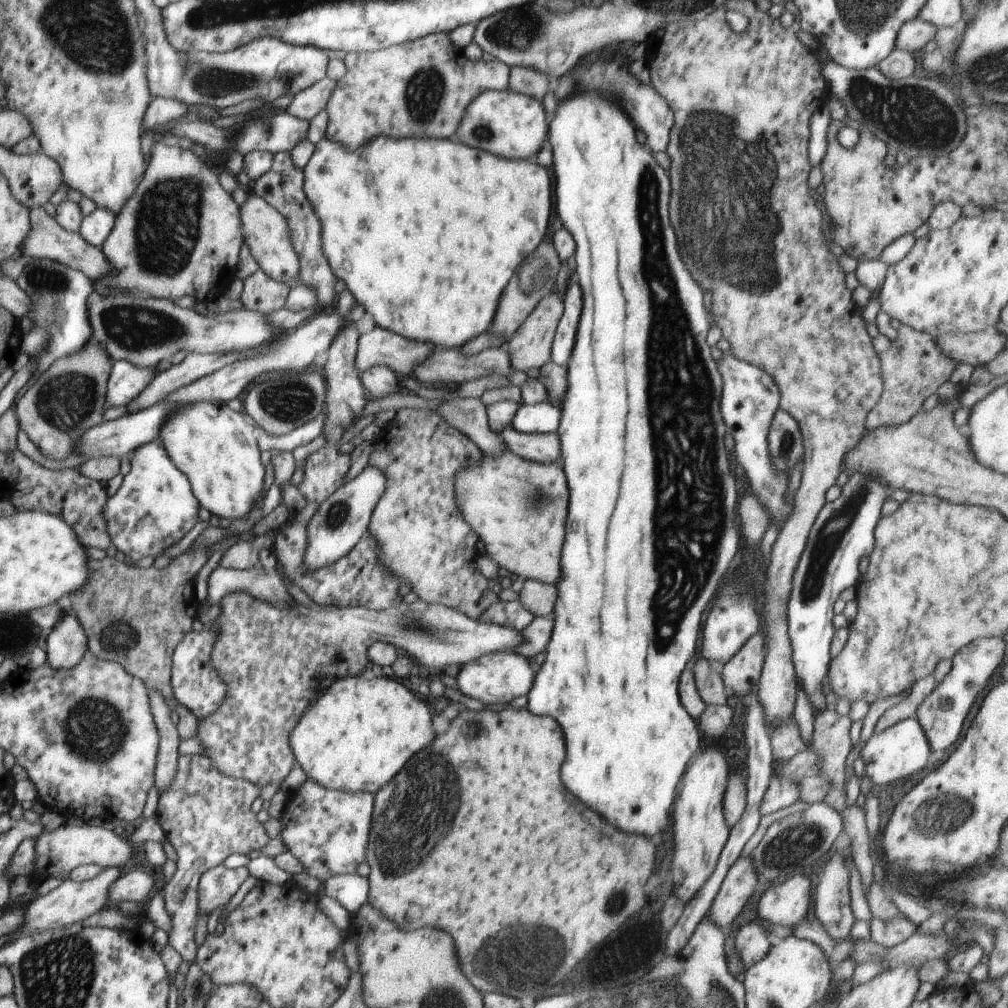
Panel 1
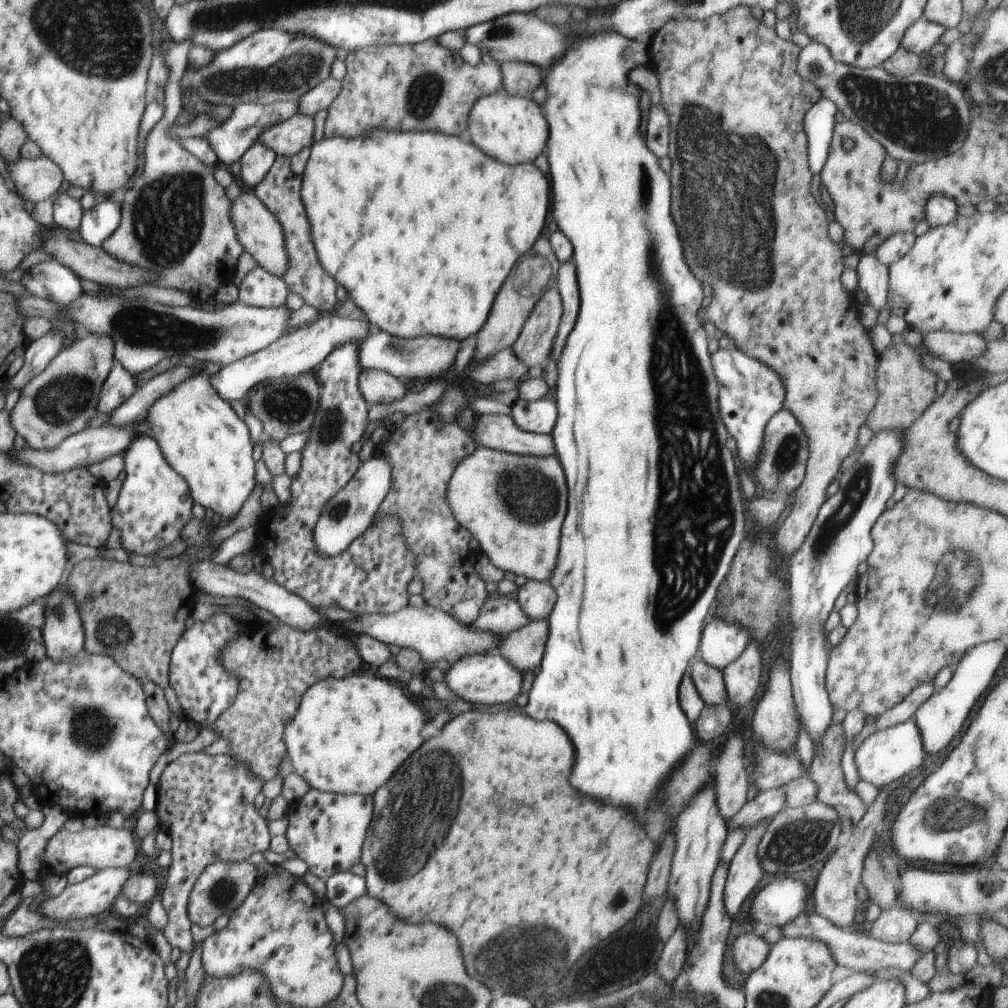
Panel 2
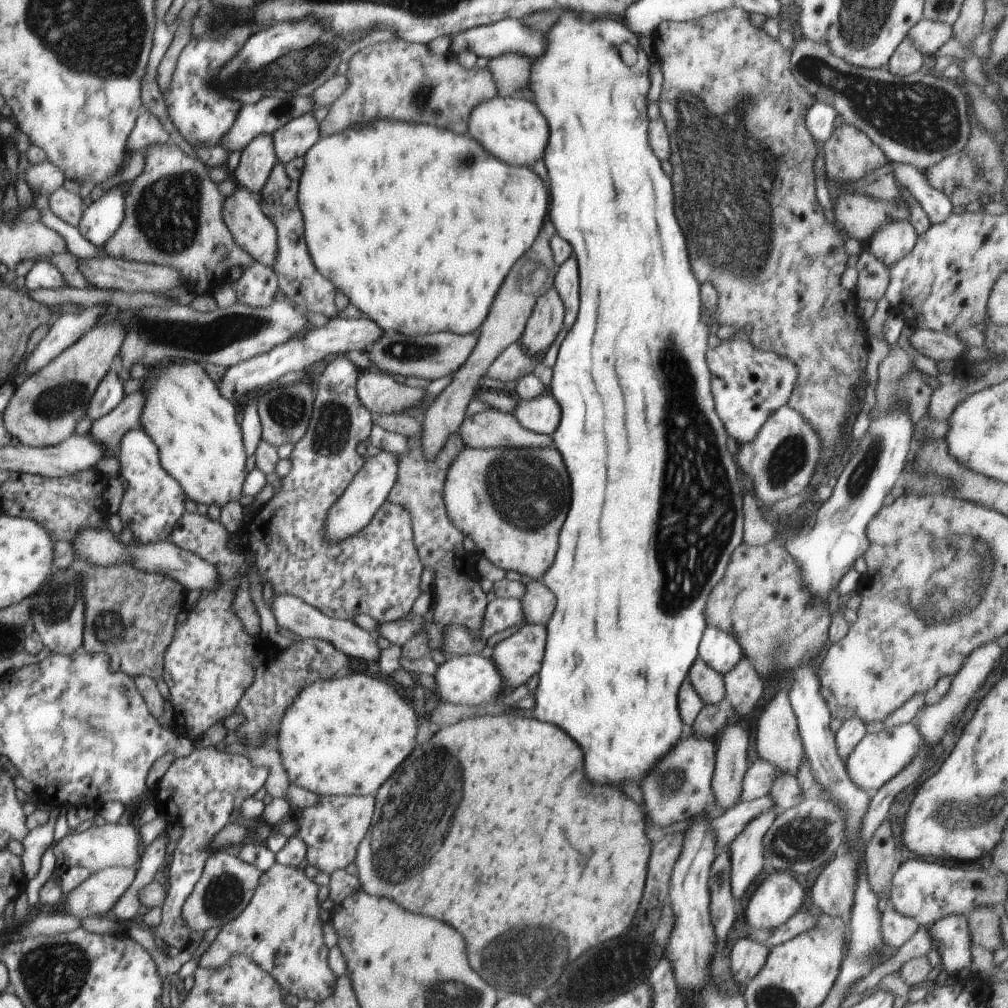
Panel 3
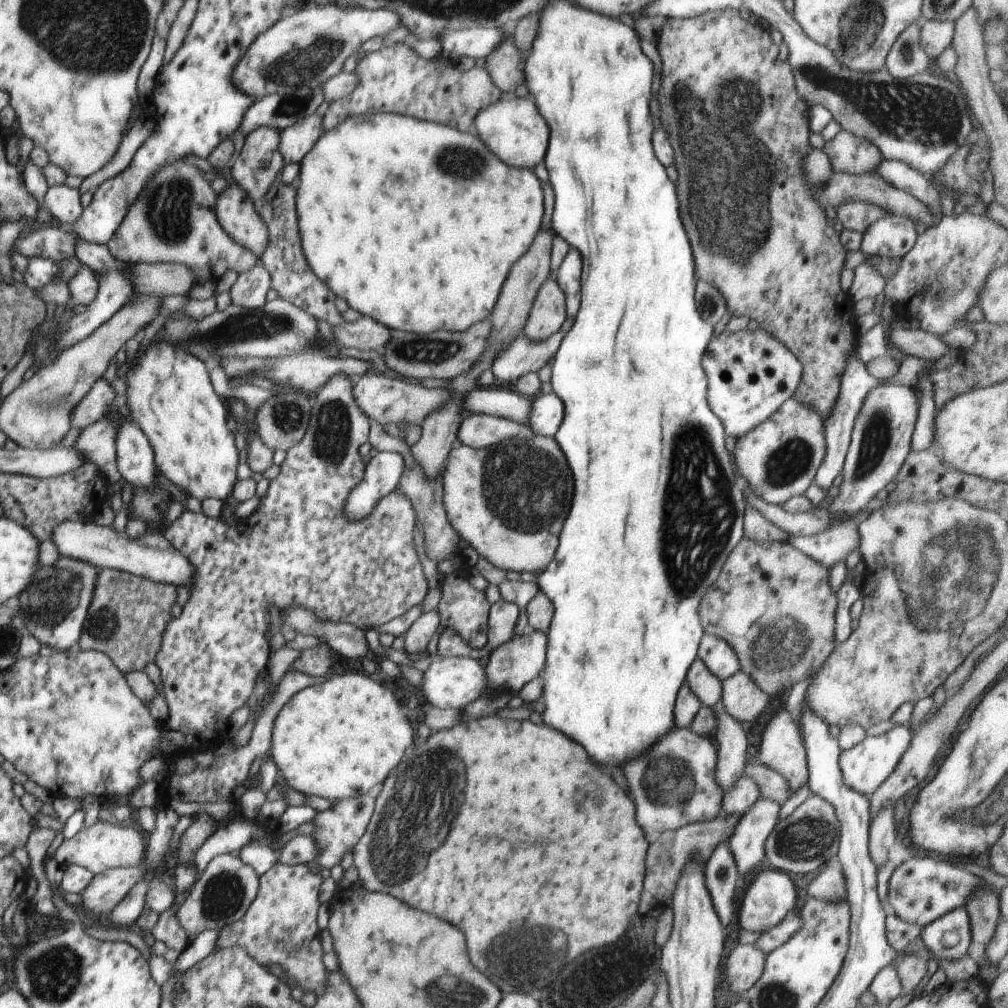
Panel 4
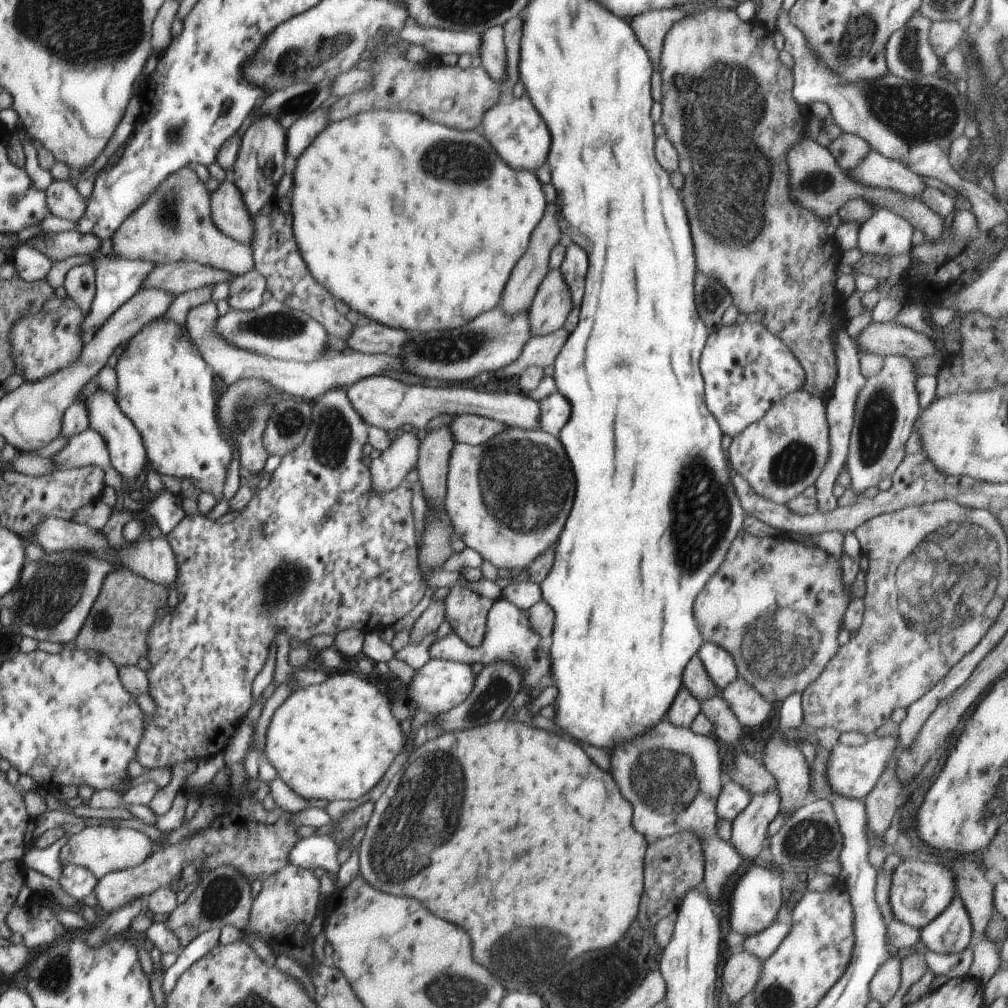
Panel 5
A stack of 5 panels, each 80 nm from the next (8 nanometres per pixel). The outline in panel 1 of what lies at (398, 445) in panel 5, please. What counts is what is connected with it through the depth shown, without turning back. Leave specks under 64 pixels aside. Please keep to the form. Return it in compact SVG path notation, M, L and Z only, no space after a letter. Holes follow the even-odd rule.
M368 464L350 482L333 492L313 514L307 527L309 545L305 554L305 565L309 571L322 568L342 559L355 548L355 544L368 534L374 507L383 497L387 476L382 469Z

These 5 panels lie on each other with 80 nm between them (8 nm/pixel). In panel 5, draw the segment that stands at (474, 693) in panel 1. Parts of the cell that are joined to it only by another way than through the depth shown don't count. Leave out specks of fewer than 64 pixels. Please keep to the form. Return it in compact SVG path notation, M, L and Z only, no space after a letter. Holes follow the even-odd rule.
M430 659L420 669L415 670L408 686L408 694L410 694L411 702L416 705L414 706L416 711L422 710L431 715L439 715L458 706L470 694L475 678L470 665L466 663Z

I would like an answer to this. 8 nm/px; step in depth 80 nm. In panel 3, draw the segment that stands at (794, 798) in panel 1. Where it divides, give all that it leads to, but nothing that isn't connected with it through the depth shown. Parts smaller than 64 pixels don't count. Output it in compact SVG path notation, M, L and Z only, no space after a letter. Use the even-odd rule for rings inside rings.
M770 794L756 798L749 802L740 802L734 808L726 810L722 816L710 820L710 828L714 830L717 851L728 848L734 838L756 818L764 812L777 809L776 802L770 798Z

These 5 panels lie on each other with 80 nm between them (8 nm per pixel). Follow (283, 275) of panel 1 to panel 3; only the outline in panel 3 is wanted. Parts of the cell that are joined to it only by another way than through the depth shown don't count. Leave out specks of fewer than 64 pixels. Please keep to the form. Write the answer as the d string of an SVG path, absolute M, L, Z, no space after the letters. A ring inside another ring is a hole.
M237 186L231 196L225 197L222 214L225 225L236 244L243 248L254 262L272 268L277 255L277 230L274 223L262 212L258 197L254 196L248 189Z

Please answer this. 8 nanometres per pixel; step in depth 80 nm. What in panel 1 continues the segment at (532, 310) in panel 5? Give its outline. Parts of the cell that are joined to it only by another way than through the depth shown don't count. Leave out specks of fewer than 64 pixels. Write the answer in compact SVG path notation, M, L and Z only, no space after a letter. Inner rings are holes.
M550 293L538 302L536 308L521 324L517 333L505 345L514 370L526 372L530 368L541 368L551 360L551 344L564 309L563 298L560 298L556 293Z

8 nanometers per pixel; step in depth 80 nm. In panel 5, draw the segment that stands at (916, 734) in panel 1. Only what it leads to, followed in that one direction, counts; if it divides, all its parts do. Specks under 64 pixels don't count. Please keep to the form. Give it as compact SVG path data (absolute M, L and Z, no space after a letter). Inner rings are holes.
M871 735L864 744L854 747L836 743L829 750L829 757L825 762L825 782L829 785L829 790L849 799L864 800L879 781L889 758L899 750L898 746L899 736L894 735L885 738Z

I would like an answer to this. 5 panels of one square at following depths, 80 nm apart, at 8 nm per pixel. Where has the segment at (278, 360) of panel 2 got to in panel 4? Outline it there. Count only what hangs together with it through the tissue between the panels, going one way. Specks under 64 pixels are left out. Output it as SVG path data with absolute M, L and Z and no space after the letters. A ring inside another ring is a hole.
M363 315L355 322L343 322L333 328L333 334L340 348L381 351L393 337L393 331L376 322L372 317Z

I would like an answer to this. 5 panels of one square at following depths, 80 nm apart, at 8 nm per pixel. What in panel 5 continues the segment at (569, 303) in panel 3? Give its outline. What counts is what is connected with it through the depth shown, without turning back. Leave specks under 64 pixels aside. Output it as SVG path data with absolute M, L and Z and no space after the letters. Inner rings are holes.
M574 242L568 244L568 246L565 245L565 247L565 255L560 270L566 284L569 286L574 306L574 304L582 302L584 276L586 276L586 270L588 270L588 256Z

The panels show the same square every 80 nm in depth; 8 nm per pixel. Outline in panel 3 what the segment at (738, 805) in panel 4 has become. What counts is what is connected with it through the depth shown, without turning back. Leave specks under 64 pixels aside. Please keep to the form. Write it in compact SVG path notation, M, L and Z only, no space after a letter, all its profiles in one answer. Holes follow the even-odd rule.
M758 758L744 776L742 792L740 792L740 802L749 802L768 795L774 780L780 774L786 776L788 772L782 772L774 764L766 762L764 758Z

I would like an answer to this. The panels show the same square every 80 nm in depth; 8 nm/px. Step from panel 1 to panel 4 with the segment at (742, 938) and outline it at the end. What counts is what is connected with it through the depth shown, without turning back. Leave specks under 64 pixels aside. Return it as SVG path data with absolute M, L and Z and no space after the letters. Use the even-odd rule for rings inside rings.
M738 945L726 960L725 978L734 994L746 995L762 976L767 955L754 945Z

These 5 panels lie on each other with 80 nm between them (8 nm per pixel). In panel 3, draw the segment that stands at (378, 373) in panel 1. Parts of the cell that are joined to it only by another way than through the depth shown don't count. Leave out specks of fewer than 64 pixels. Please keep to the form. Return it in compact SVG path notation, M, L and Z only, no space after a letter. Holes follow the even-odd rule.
M368 369L360 370L357 382L357 395L360 402L379 417L381 414L402 414L408 408L416 408L426 389L396 382L388 374L378 374Z

